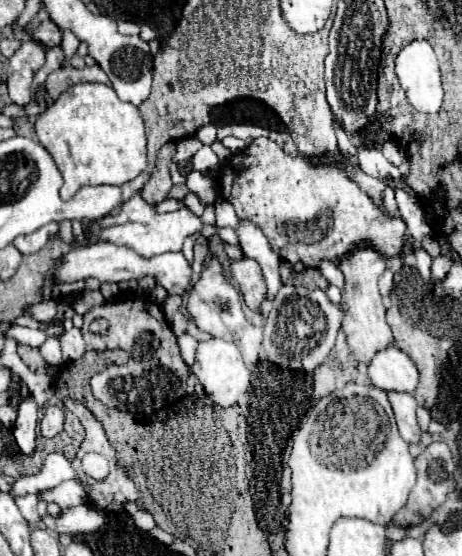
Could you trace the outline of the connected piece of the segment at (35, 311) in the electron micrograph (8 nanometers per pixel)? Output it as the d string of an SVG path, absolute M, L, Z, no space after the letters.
M43 299L43 301L33 303L31 307L27 307L25 313L29 313L29 315L31 315L35 321L39 321L39 323L47 323L47 321L55 319L55 315L57 315L57 301L53 301L53 299Z

